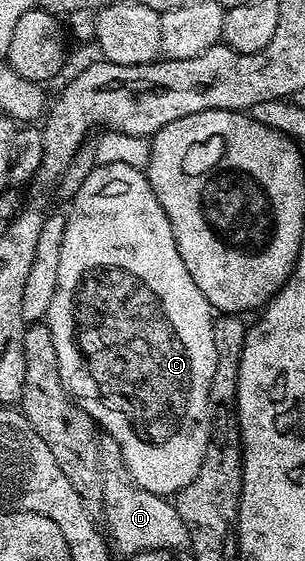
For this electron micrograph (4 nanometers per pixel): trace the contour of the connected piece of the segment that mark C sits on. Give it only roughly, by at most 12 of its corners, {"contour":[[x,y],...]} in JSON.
{"contour":[[142,170],[71,198],[47,324],[143,491],[213,426],[215,310]]}

